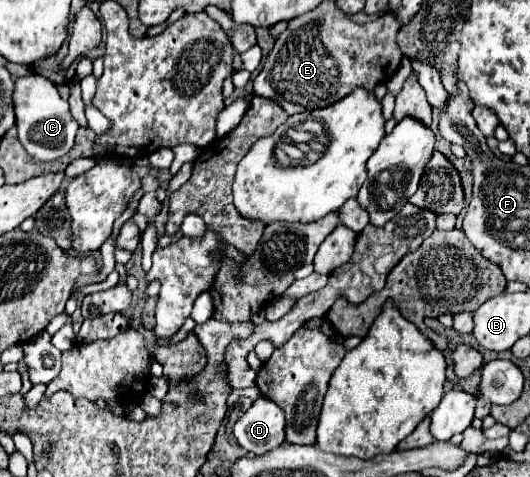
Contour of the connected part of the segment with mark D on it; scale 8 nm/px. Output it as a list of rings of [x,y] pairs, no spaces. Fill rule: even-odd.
[[[258,397],[254,405],[236,421],[234,437],[240,447],[254,455],[266,455],[284,443],[284,413],[266,397]]]

